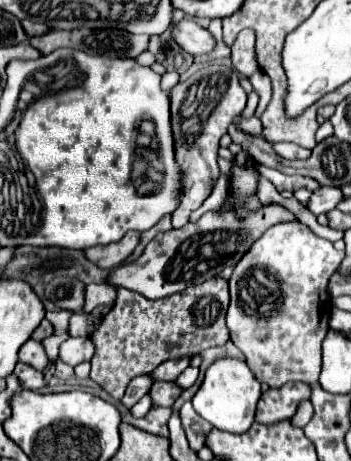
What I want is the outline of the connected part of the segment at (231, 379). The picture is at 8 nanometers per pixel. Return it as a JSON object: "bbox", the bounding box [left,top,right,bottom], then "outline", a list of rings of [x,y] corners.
{"bbox":[193,358,261,432],"outline":[[[217,358],[207,370],[205,370],[205,380],[197,394],[193,396],[193,408],[201,418],[211,422],[215,428],[225,430],[225,432],[247,432],[249,426],[253,424],[255,416],[255,406],[261,396],[261,382],[255,378],[255,374],[249,370],[245,360],[239,358]]]}

